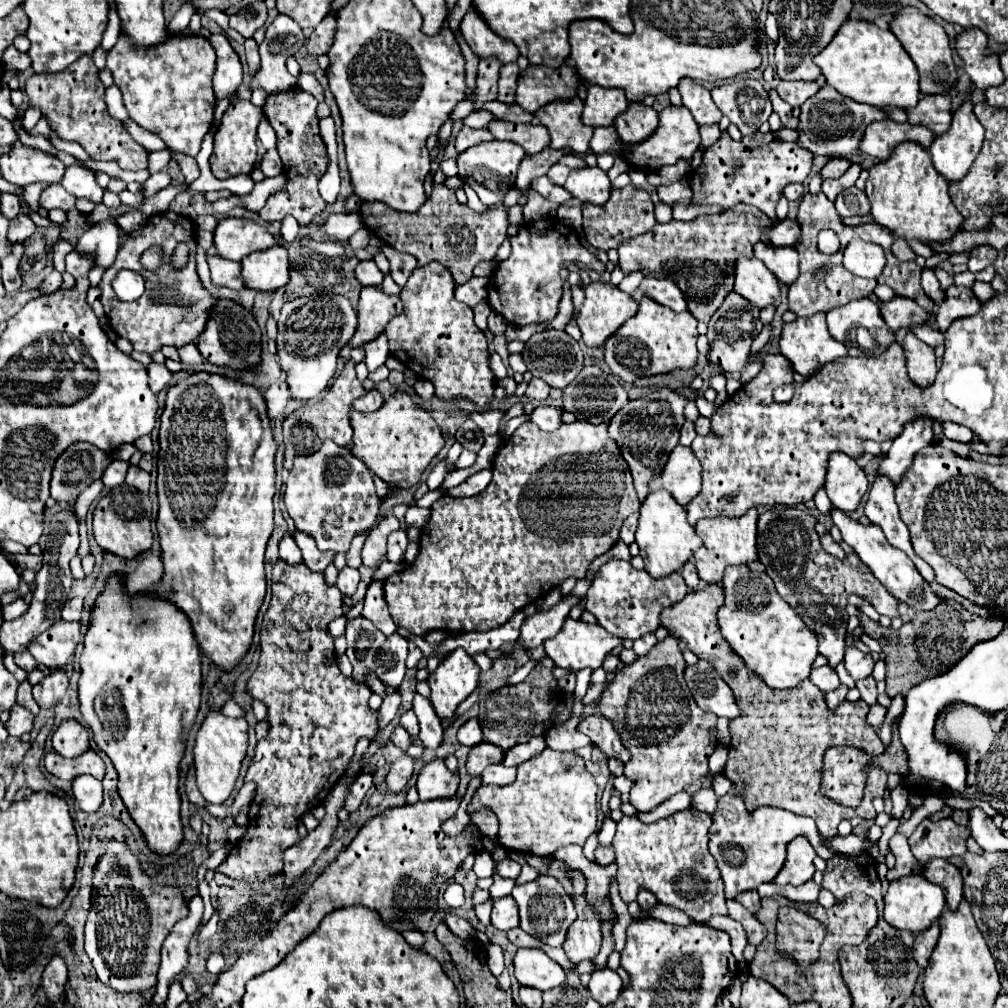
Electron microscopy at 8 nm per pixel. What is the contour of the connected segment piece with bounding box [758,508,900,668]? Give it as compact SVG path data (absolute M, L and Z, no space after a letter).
M770 508L758 518L758 556L768 568L766 574L774 580L776 590L784 600L798 612L798 616L812 628L818 636L818 650L828 658L828 666L836 668L844 658L844 636L846 636L846 604L848 596L856 594L866 598L876 612L896 618L898 600L888 594L888 590L864 568L856 554L844 560L830 556L820 546L818 534L814 530L816 518L802 508Z

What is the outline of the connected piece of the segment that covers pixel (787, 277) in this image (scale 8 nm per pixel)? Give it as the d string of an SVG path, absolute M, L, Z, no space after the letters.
M756 244L754 256L766 264L768 270L776 274L782 284L792 284L798 276L798 252L794 248L778 248Z

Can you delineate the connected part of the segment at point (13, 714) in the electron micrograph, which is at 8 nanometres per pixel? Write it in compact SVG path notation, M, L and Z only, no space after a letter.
M14 706L10 710L10 720L6 722L6 730L10 736L22 736L24 732L32 730L32 722L34 722L34 714L22 706Z

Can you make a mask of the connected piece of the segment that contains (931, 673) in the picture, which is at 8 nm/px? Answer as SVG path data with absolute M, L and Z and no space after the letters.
M942 600L934 610L918 612L912 622L904 624L898 630L898 636L896 632L890 632L888 636L876 634L876 628L880 628L880 624L874 624L864 614L860 616L860 624L868 634L880 640L882 652L886 654L886 694L894 698L896 694L906 694L912 686L926 678L936 678L938 674L948 672L972 650L974 644L996 638L1006 626L1006 620L1000 616L1000 612L992 612L992 616L980 618L954 600Z

